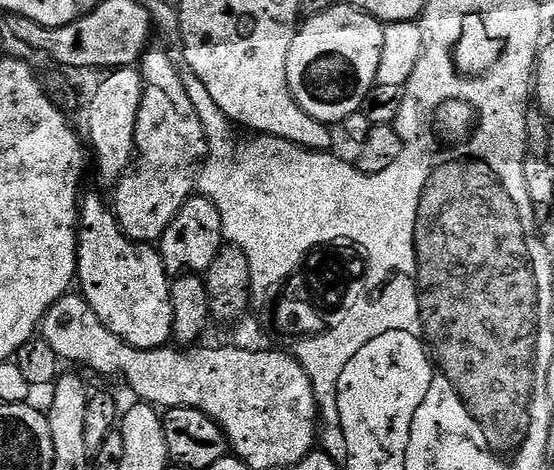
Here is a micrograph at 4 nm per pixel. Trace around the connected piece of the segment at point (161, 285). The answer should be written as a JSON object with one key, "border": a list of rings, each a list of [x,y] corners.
{"border":[[[86,193],[79,202],[79,225],[77,227],[77,276],[85,303],[99,316],[99,320],[126,347],[134,346],[138,352],[154,350],[166,345],[173,338],[173,309],[171,308],[171,275],[165,271],[160,249],[149,244],[132,242],[117,222],[117,215],[97,194]]]}

